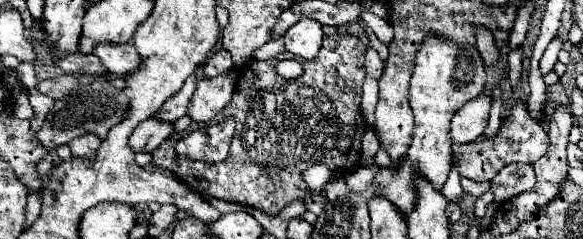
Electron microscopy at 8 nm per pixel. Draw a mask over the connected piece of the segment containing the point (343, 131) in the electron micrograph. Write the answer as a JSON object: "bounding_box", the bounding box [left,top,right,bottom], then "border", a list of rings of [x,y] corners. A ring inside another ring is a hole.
{"bounding_box":[151,33,367,215],"border":[[[343,33],[324,36],[317,58],[313,61],[299,59],[303,75],[297,79],[283,79],[275,71],[277,61],[279,59],[249,61],[237,75],[229,105],[213,119],[213,123],[229,115],[235,119],[235,135],[225,161],[203,163],[175,157],[175,141],[171,137],[151,153],[153,163],[175,171],[173,175],[201,195],[209,193],[223,201],[251,205],[269,215],[277,215],[293,201],[303,201],[309,211],[319,215],[325,195],[313,193],[303,183],[301,171],[317,163],[339,171],[351,171],[359,163],[361,139],[367,129],[361,115],[365,45],[361,39]]]}

